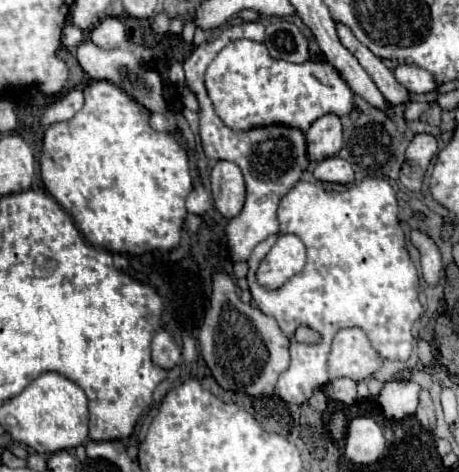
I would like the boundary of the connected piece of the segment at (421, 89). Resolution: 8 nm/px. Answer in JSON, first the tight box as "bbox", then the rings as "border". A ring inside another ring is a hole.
{"bbox":[393,66,437,94],"border":[[[395,66],[393,74],[397,78],[399,84],[403,84],[411,94],[425,94],[437,88],[437,82],[433,80],[433,76],[427,70],[421,70],[419,66]]]}

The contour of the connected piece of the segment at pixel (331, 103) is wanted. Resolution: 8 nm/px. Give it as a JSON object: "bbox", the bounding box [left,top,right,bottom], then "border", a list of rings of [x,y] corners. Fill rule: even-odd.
{"bbox":[205,40,353,130],"border":[[[233,40],[227,44],[205,74],[205,86],[217,116],[231,130],[251,130],[259,126],[285,124],[307,130],[317,118],[325,114],[347,116],[353,112],[353,90],[329,62],[307,60],[293,64],[273,58],[267,46],[253,40]]]}

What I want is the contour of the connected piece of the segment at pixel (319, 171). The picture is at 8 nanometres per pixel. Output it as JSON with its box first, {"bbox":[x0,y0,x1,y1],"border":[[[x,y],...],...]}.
{"bbox":[313,156,355,184],"border":[[[331,156],[331,158],[321,160],[315,166],[313,176],[321,182],[337,182],[337,184],[353,184],[353,180],[355,180],[351,164],[339,156]]]}

